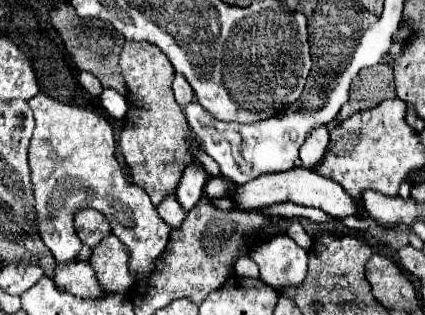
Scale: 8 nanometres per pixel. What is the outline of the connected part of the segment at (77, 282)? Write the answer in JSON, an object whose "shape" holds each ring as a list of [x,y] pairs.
{"shape":[[[86,261],[58,263],[54,267],[54,283],[56,283],[56,287],[60,287],[76,297],[104,297],[104,295],[108,295],[100,287],[94,269]]]}

